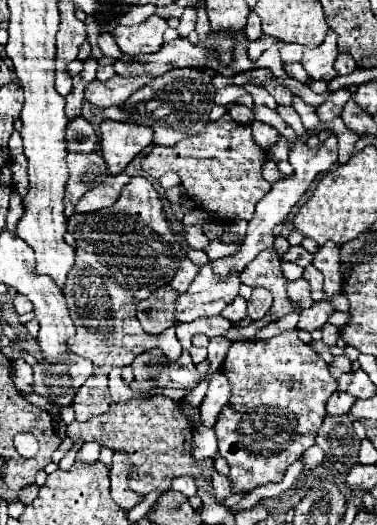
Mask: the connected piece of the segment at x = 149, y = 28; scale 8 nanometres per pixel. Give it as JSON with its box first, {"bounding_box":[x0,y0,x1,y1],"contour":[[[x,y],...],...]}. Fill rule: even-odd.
{"bounding_box":[114,16,168,56],"contour":[[[150,16],[140,26],[122,26],[118,24],[114,30],[114,40],[120,46],[120,50],[128,56],[138,54],[150,54],[158,52],[162,48],[162,34],[168,28],[168,22],[160,16]]]}

